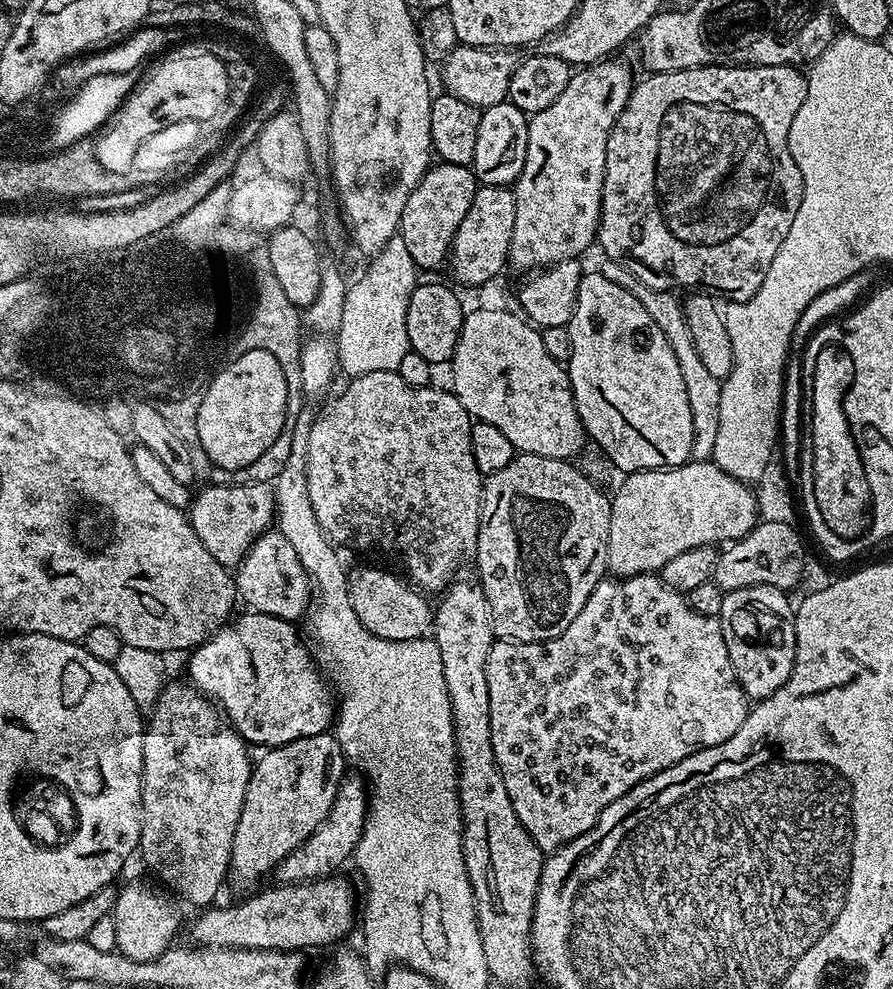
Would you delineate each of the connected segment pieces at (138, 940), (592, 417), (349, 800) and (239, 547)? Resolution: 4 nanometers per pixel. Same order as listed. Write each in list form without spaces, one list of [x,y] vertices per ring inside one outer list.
[[[130,884],[120,888],[112,915],[117,931],[117,951],[134,961],[152,961],[173,945],[180,926],[180,912],[172,899],[148,884]]]
[[[588,270],[578,282],[576,291],[576,309],[566,326],[570,334],[570,358],[566,361],[570,386],[574,394],[574,402],[578,410],[578,418],[582,422],[587,439],[592,440],[608,455],[608,460],[616,468],[621,468],[621,473],[631,474],[634,472],[659,472],[662,468],[677,468],[688,463],[692,457],[692,442],[694,440],[693,415],[690,412],[689,397],[686,394],[686,385],[682,382],[681,367],[674,356],[670,342],[666,340],[666,335],[658,328],[654,319],[650,318],[650,313],[642,306],[642,303],[615,282],[610,282],[604,278],[598,270]]]
[[[345,775],[344,780],[338,786],[338,794],[334,800],[332,813],[327,820],[302,842],[290,855],[284,859],[279,868],[275,869],[279,883],[300,884],[308,881],[317,881],[328,877],[335,877],[344,863],[353,859],[358,842],[364,833],[364,823],[368,820],[368,809],[370,807],[370,792],[365,781],[359,775]]]
[[[213,483],[195,493],[190,504],[190,519],[194,534],[202,538],[202,546],[218,558],[223,568],[235,570],[240,567],[250,546],[263,532],[273,527],[276,514],[276,494],[267,483],[230,485]]]

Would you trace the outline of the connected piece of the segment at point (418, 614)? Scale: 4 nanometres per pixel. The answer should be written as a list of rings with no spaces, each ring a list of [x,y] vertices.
[[[358,568],[349,573],[348,593],[351,598],[351,605],[354,606],[354,612],[358,615],[358,620],[376,637],[381,637],[388,641],[412,641],[421,640],[429,635],[434,624],[434,610],[431,603],[428,604],[428,599],[419,589],[416,589],[409,581],[406,581],[401,575],[397,573],[390,573],[382,568]]]

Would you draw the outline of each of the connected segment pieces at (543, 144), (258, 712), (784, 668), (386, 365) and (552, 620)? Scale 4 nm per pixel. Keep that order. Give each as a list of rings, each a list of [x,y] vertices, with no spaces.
[[[605,58],[598,64],[573,71],[566,90],[562,90],[546,110],[531,113],[526,138],[526,166],[522,166],[522,174],[514,185],[514,234],[508,251],[511,267],[540,270],[563,260],[583,257],[583,252],[597,243],[596,231],[600,229],[602,186],[606,174],[606,142],[634,87],[631,70],[616,59],[620,58]]]
[[[251,610],[245,613],[245,616],[237,615],[225,624],[212,639],[191,649],[187,657],[187,679],[192,687],[215,701],[228,723],[249,745],[261,744],[261,749],[264,750],[289,744],[303,736],[317,736],[328,732],[336,719],[338,704],[334,699],[333,689],[322,675],[309,645],[306,640],[304,645],[303,638],[296,633],[297,625],[290,620],[274,618],[270,614]]]
[[[759,584],[746,586],[742,590],[726,592],[722,598],[722,610],[719,614],[722,638],[734,666],[736,680],[743,688],[749,701],[759,702],[767,696],[773,696],[788,681],[796,661],[796,614],[793,601],[788,601],[785,589]]]
[[[399,234],[393,235],[367,264],[364,274],[346,291],[342,322],[334,338],[337,365],[349,377],[378,370],[399,371],[402,359],[411,351],[406,333],[406,309],[420,274],[405,240]]]
[[[521,452],[513,456],[510,466],[502,466],[498,474],[484,481],[474,561],[480,571],[478,583],[490,602],[492,634],[497,640],[536,644],[560,636],[578,618],[578,610],[586,606],[586,598],[590,598],[594,586],[605,579],[612,502],[609,493],[604,493],[574,465],[558,458]]]

